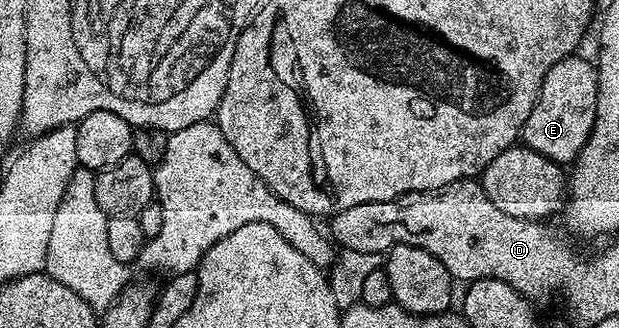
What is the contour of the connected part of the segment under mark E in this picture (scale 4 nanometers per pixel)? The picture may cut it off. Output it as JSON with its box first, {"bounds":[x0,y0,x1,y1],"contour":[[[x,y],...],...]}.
{"bounds":[522,53,600,165],"contour":[[[580,53],[567,55],[546,73],[542,89],[522,132],[523,146],[542,153],[547,159],[568,165],[586,145],[596,120],[596,102],[600,92],[600,73],[595,62],[583,59]]]}

